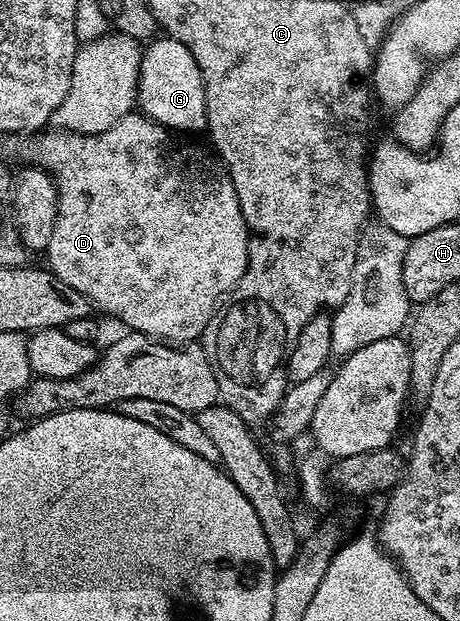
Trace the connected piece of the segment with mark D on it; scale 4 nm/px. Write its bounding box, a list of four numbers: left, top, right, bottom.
[17,111,249,343]

